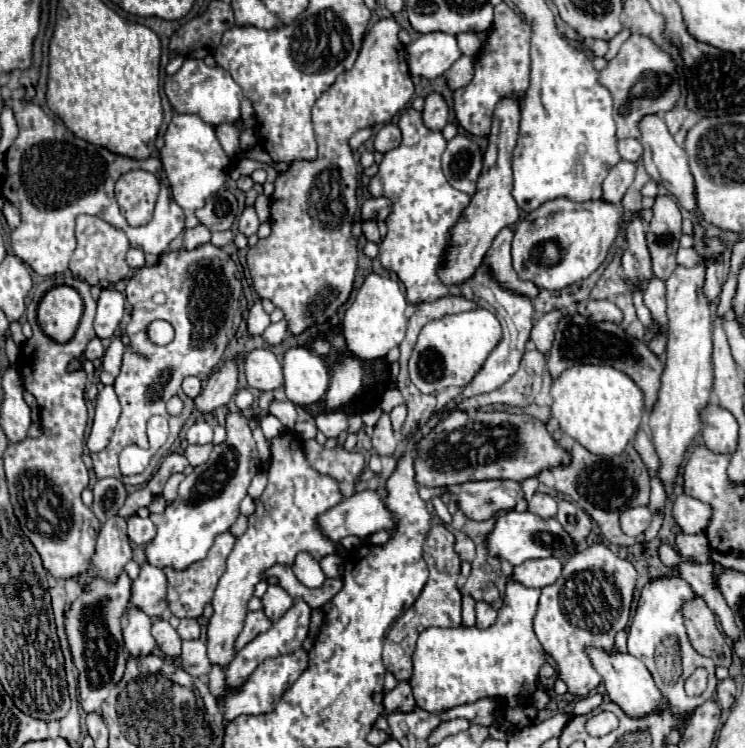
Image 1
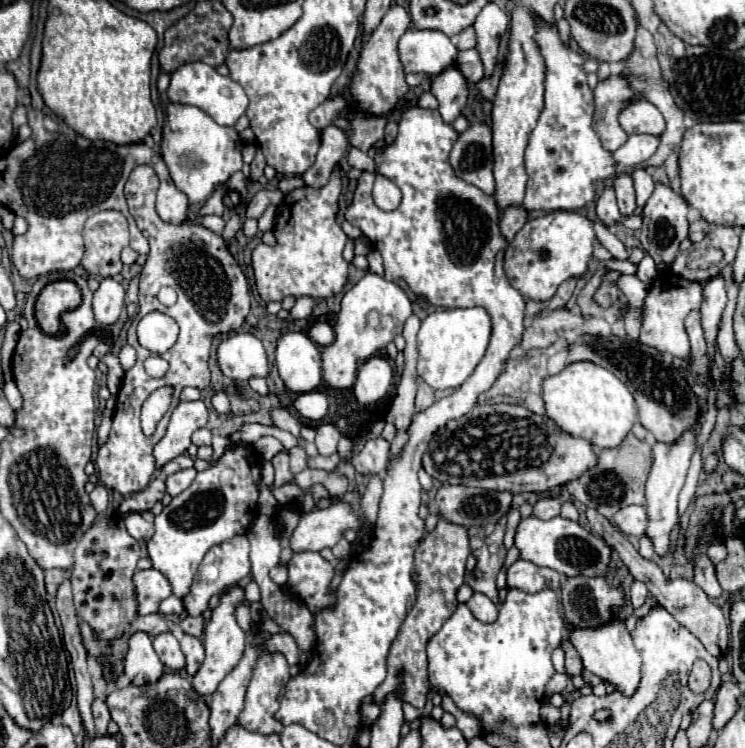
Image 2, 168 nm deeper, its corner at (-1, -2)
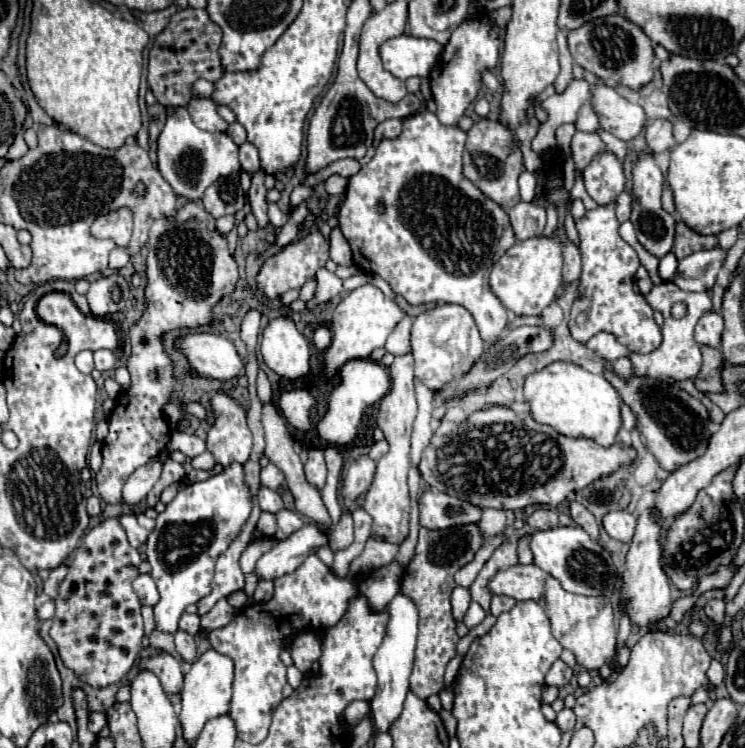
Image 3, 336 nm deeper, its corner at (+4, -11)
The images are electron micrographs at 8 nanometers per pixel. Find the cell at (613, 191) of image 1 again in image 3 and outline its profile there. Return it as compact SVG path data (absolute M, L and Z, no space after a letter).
M616 202L588 210L576 220L580 236L582 272L578 280L578 296L572 304L570 332L574 340L586 344L596 332L610 332L620 344L636 354L648 354L662 342L662 328L654 322L654 310L646 304L642 294L634 290L634 276L640 260L630 244L618 234L620 222L616 220Z

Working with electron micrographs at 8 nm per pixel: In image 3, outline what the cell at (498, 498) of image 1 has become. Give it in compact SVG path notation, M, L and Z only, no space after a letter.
M426 490L418 498L418 510L420 510L420 526L428 530L480 522L482 514L482 510L472 506L470 502L436 490Z

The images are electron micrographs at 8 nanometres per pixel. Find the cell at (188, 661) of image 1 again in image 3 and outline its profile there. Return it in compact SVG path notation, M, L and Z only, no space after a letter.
M178 630L178 632L174 634L174 642L176 642L178 654L180 654L188 664L192 664L192 662L196 660L196 642L194 642L194 636L190 636L188 632Z

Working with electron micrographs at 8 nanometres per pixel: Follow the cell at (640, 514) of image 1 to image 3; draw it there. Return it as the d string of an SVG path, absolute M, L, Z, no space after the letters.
M626 510L608 512L602 518L602 526L610 538L620 540L620 542L630 542L634 536L634 528L636 528L636 516Z

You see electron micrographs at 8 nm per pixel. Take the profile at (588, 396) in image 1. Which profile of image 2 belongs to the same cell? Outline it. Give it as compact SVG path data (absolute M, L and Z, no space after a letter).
M579 361L567 365L561 373L543 379L543 401L547 417L569 435L591 441L599 449L613 449L623 443L637 421L637 407L631 391L611 371Z

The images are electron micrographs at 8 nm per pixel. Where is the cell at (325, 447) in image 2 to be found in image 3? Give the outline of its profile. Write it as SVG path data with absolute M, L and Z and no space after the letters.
M312 448L308 450L308 462L304 464L304 474L306 480L316 486L318 490L324 488L326 482L326 462L324 462L324 450Z

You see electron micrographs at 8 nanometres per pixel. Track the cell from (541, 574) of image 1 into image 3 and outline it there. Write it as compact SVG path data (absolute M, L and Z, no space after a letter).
M530 564L530 566L510 566L502 572L496 572L490 578L488 590L490 594L504 594L504 596L512 596L516 600L538 600L544 592L544 572Z

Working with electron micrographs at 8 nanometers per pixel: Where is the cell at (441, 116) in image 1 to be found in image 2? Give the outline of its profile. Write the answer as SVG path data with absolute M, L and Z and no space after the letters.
M451 65L441 75L437 75L431 83L431 93L439 101L439 113L445 123L453 123L467 101L467 81L461 71Z

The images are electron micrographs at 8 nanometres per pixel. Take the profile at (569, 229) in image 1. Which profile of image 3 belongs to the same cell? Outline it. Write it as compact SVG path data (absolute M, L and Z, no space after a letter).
M528 238L516 242L494 264L490 290L516 316L538 316L552 300L562 280L562 246L558 238Z

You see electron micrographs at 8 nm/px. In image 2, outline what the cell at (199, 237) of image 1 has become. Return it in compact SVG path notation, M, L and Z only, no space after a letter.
M209 215L209 217L201 217L201 225L207 227L209 231L215 231L215 233L221 233L223 227L225 227L225 221L221 217L215 217L215 215Z

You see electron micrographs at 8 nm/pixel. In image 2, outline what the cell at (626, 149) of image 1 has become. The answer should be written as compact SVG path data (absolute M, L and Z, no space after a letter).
M631 135L625 145L621 145L613 157L619 167L635 167L643 161L647 161L659 145L659 139L653 135Z

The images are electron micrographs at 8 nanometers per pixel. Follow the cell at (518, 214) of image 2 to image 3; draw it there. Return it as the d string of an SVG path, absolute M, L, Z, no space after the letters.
M518 202L508 210L508 216L518 240L540 236L546 226L546 210L534 202Z

